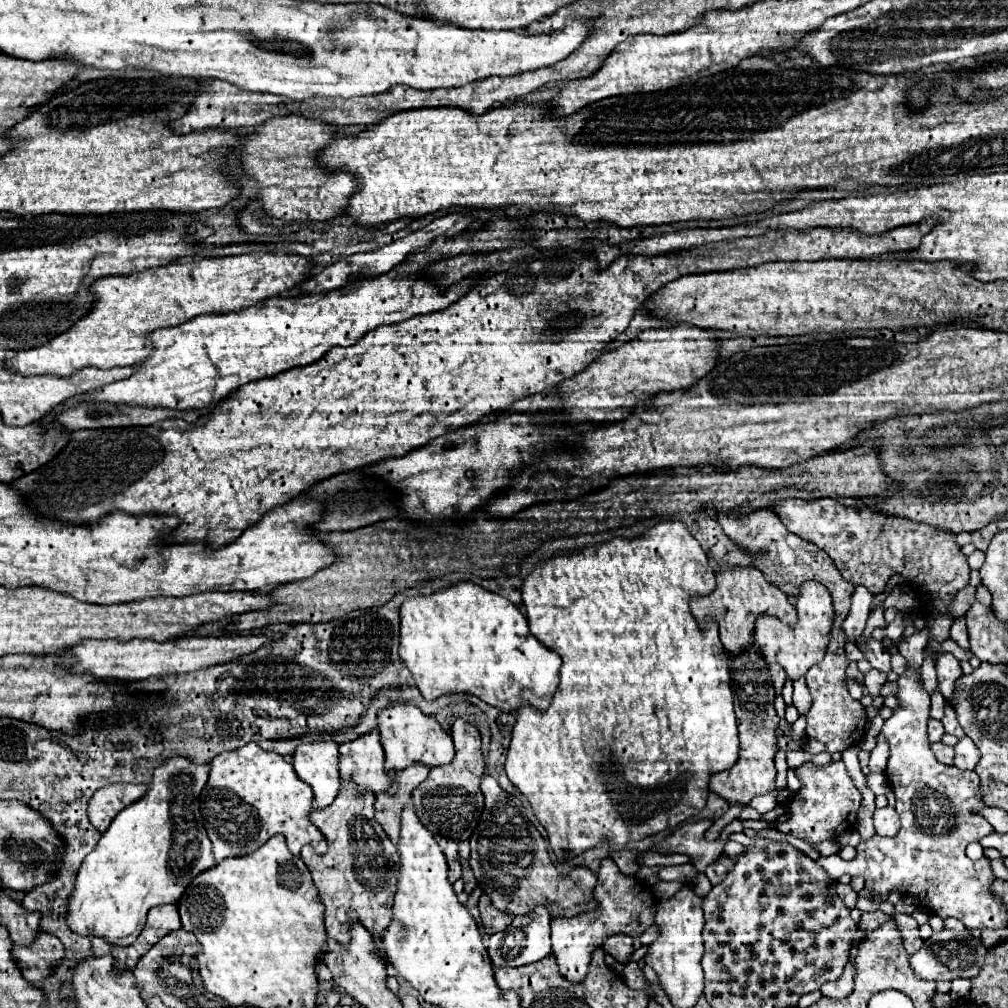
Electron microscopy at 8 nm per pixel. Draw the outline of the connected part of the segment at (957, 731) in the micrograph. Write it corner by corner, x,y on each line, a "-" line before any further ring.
947,705
947,709
945,709
945,717
943,717
943,727
945,727
945,733
951,733
951,735
955,735
955,737
963,737
965,735
965,731
961,729
961,725
959,725
959,721
957,721
957,715
955,715
955,709
951,707
951,705

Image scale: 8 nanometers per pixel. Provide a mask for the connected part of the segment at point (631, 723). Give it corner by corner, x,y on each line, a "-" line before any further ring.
679,521
659,523
651,527
643,537
637,537
633,541
615,539
603,545
585,547
577,555
561,555
547,559
545,563
535,567
535,571
525,579
523,605
527,611
529,629
547,649
555,651
563,659
563,665
561,683
549,709
537,711
525,705
517,711
517,723
505,761
505,773
509,781
527,797
535,819
545,827
551,847
561,863
597,847
601,841
611,841
623,847
629,841
641,841
649,835
673,829
685,819
695,817
705,807
709,777
713,773
731,769
739,759
739,737
733,711
729,657
725,657
715,623
711,623
707,631
701,631
695,617
689,611
689,601
693,597
709,595
715,591
715,587
715,571
709,565
709,557
703,553
699,541
695,541
695,537
691,537
687,527

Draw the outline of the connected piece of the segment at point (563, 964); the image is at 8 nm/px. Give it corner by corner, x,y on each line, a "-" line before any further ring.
611,857
603,859
597,877
599,877
597,887
595,887
595,899
599,901
597,911
583,913
573,919
557,919
557,917
551,919
551,943
553,943
551,955
555,957
559,965
559,973
563,973
563,977
571,983
581,983
587,977
591,955
597,947
605,943
607,937
619,935
619,933
639,937
641,935
641,921
639,921
641,913
643,913
643,933
655,921
655,911
657,911
655,893
649,887
643,889
635,877
623,875
619,867
611,861

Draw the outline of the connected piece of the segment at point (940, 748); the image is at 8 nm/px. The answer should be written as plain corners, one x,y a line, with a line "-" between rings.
933,743
931,745
935,757
939,763
943,765
953,765
953,757
955,757
955,751
949,747
949,745
943,745
943,743

